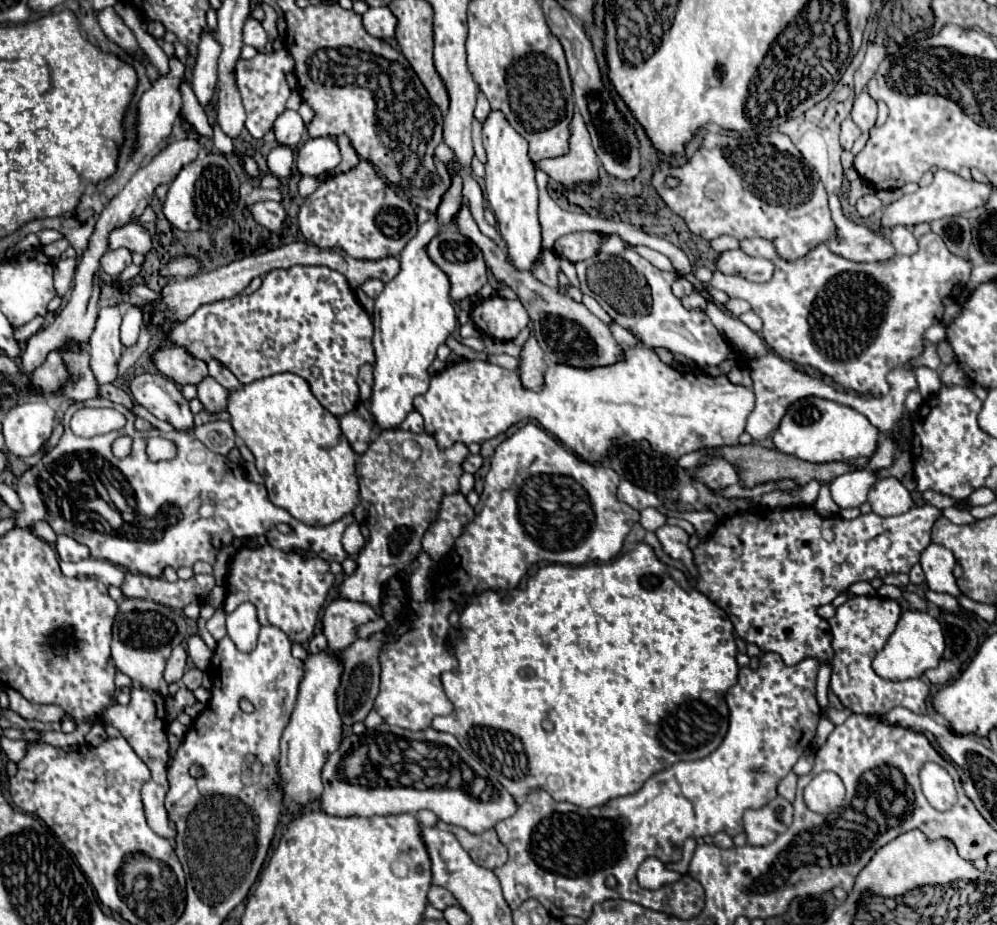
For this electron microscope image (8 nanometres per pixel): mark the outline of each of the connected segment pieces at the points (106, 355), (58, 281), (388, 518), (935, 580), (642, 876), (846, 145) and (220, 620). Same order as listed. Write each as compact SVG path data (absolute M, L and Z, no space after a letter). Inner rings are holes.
M117 305L101 307L95 331L89 339L91 353L91 371L97 379L97 385L113 383L117 377L117 361L121 357L121 339L119 339L121 311Z
M59 259L55 263L55 289L57 289L59 297L67 295L69 285L71 285L73 275L75 275L75 267L77 267L75 259Z
M399 429L383 431L373 439L369 449L357 461L361 499L371 503L367 519L371 535L369 543L357 555L357 571L343 581L341 597L369 601L373 607L379 607L383 583L417 561L423 535L439 515L441 499L459 493L459 477L463 475L463 461L467 455L469 449L465 443L439 449L429 433L415 435ZM405 439L415 439L421 445L421 457L417 461L407 461L403 457L401 443Z
M931 543L921 553L921 567L923 567L925 583L929 585L929 589L957 597L961 591L953 577L953 565L955 565L953 553L941 545Z
M651 857L641 865L637 877L639 877L639 883L641 883L643 889L659 889L663 885L675 883L681 877L681 873L665 869L665 865L661 861Z
M845 119L843 123L841 123L841 147L845 149L845 151L851 151L851 147L853 147L853 143L855 143L855 139L861 135L861 129L853 123L853 119Z
M217 609L215 615L207 621L207 631L213 635L215 641L219 641L227 635L227 631L225 631L225 611L223 609Z

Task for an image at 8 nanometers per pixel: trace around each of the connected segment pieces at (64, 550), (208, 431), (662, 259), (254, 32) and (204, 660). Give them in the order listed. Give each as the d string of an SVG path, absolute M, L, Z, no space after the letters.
M59 535L55 549L57 549L59 559L63 559L63 561L81 561L81 559L89 557L89 549L83 543L77 543L69 535Z
M213 421L201 427L193 429L197 439L205 443L207 449L227 455L233 447L235 447L235 433L233 427L229 425L229 421Z
M632 245L631 247L654 266L664 269L665 271L673 270L671 261L665 255L642 245Z
M249 17L245 21L245 27L243 27L243 43L255 47L257 51L263 51L265 43L267 43L267 33L263 31L261 23L255 21L253 17Z
M195 633L195 635L189 637L189 641L187 641L187 653L189 653L189 657L193 659L193 663L195 663L199 669L207 669L207 667L209 667L213 651L205 645L205 641L201 639L199 633Z

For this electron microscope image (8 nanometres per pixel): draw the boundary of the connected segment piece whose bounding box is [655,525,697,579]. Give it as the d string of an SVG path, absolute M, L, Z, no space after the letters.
M663 525L663 527L657 529L655 535L657 535L657 539L661 541L663 551L665 551L671 559L681 561L681 563L687 567L687 571L691 573L691 577L697 579L697 567L695 567L695 563L693 563L693 553L691 553L689 547L687 547L689 535L687 535L681 527L677 527L677 525Z

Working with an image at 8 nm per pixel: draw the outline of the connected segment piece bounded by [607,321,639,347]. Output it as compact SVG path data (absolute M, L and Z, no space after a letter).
M611 321L611 323L607 323L607 325L609 325L609 331L611 331L611 335L615 337L615 341L617 341L619 345L623 345L623 347L637 347L637 345L639 345L637 337L635 337L631 331L627 331L625 327L621 327L619 323Z

